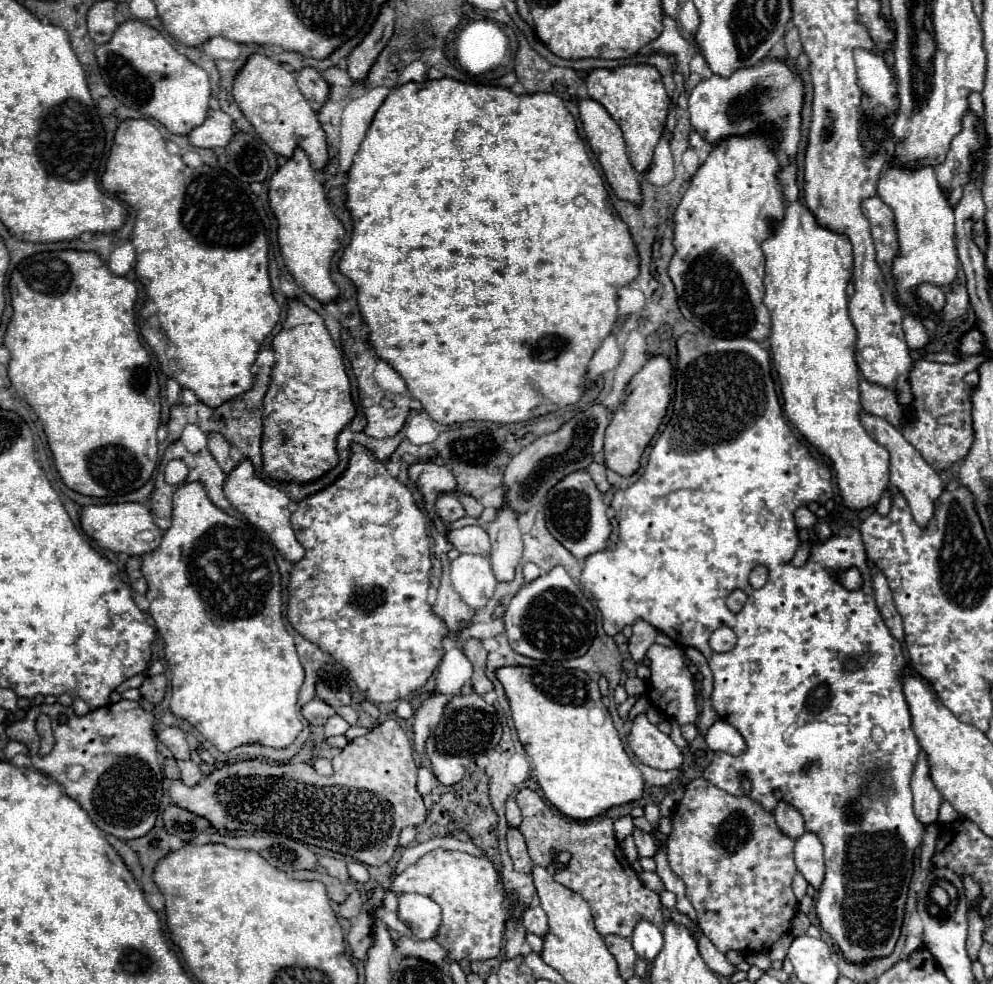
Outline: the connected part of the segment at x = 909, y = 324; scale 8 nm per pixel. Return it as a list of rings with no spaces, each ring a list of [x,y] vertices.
[[[908,314],[904,318],[904,332],[906,332],[906,342],[912,350],[918,350],[918,348],[924,348],[926,342],[930,340],[926,328],[922,326],[920,318],[914,316],[914,314]]]

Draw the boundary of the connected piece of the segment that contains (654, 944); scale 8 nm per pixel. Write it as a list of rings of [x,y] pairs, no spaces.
[[[642,918],[634,926],[632,946],[640,958],[644,958],[646,962],[652,962],[662,950],[662,930],[656,924]]]

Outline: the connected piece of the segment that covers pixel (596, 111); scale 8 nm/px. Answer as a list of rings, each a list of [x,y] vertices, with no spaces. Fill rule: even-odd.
[[[580,100],[580,120],[584,126],[584,134],[604,170],[604,176],[610,184],[610,188],[614,190],[614,194],[618,198],[624,198],[626,202],[640,202],[640,182],[638,182],[638,172],[634,170],[634,166],[630,164],[628,156],[626,156],[626,148],[624,148],[624,138],[622,132],[618,128],[618,124],[610,118],[610,114],[604,110],[602,104],[594,102],[594,100]]]

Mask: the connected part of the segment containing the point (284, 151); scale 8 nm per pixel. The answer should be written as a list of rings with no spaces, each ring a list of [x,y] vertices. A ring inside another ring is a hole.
[[[250,54],[234,80],[234,100],[244,112],[248,122],[256,128],[260,138],[280,156],[290,158],[292,150],[300,146],[306,154],[320,154],[320,168],[328,162],[326,134],[320,128],[314,106],[300,94],[296,78],[282,64],[270,60],[264,54]]]

